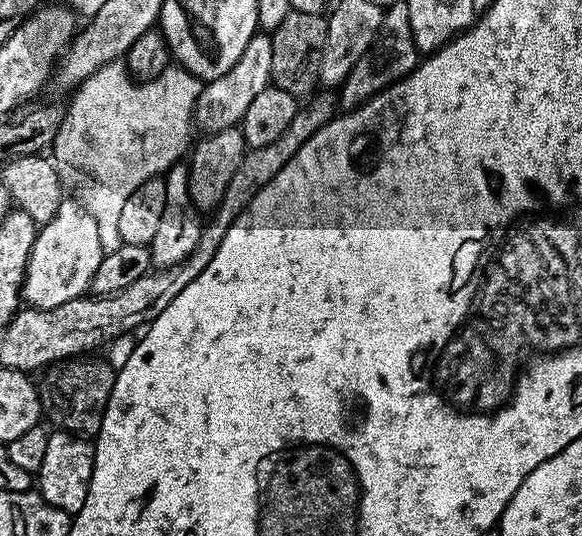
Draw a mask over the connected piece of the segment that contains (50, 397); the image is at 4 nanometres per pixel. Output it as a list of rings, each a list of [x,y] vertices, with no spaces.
[[[79,358],[74,362],[64,363],[51,370],[56,372],[48,371],[48,376],[44,378],[43,384],[41,383],[41,400],[46,405],[46,419],[48,416],[58,431],[69,432],[80,438],[98,436],[109,394],[113,394],[113,382],[117,371],[114,363],[111,365],[103,360],[89,359],[93,358]]]

